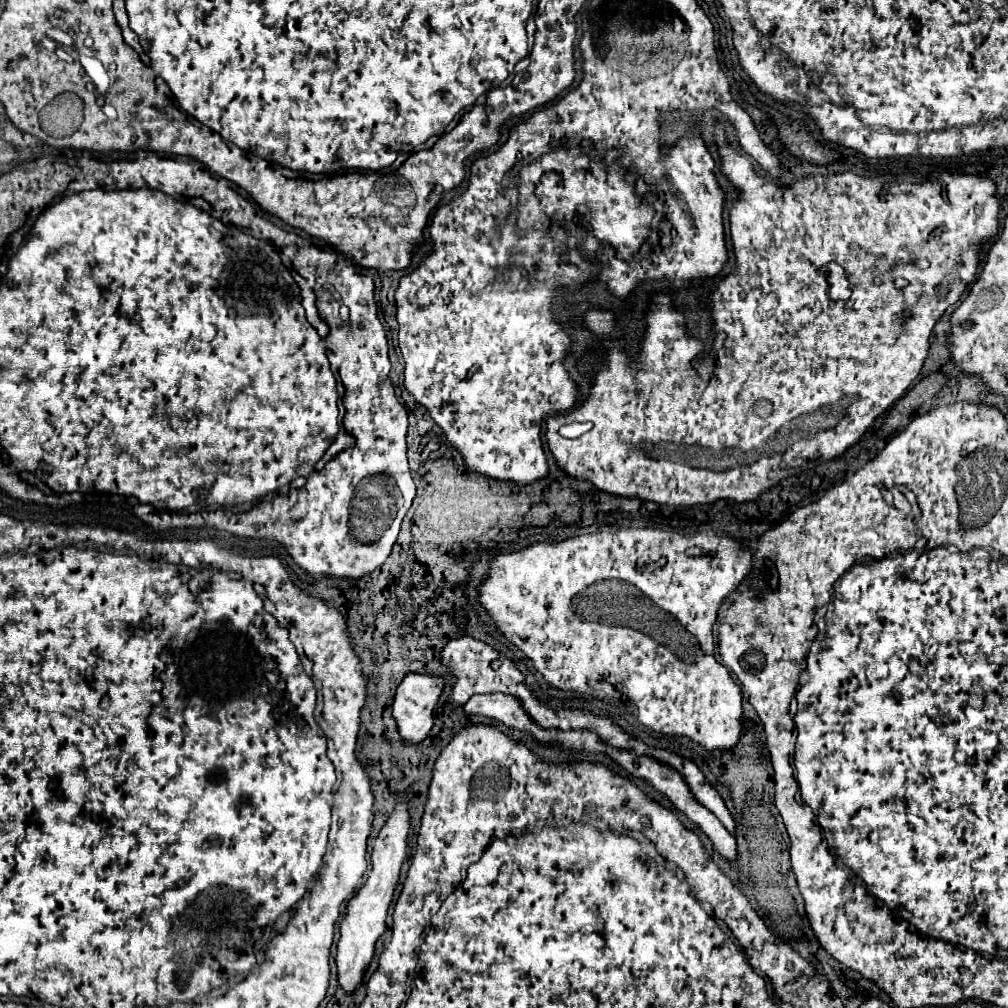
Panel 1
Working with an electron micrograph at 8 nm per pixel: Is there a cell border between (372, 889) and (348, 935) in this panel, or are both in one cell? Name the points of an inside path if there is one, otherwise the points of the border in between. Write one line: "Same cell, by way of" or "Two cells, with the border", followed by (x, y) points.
Same cell, by way of (365, 916)

